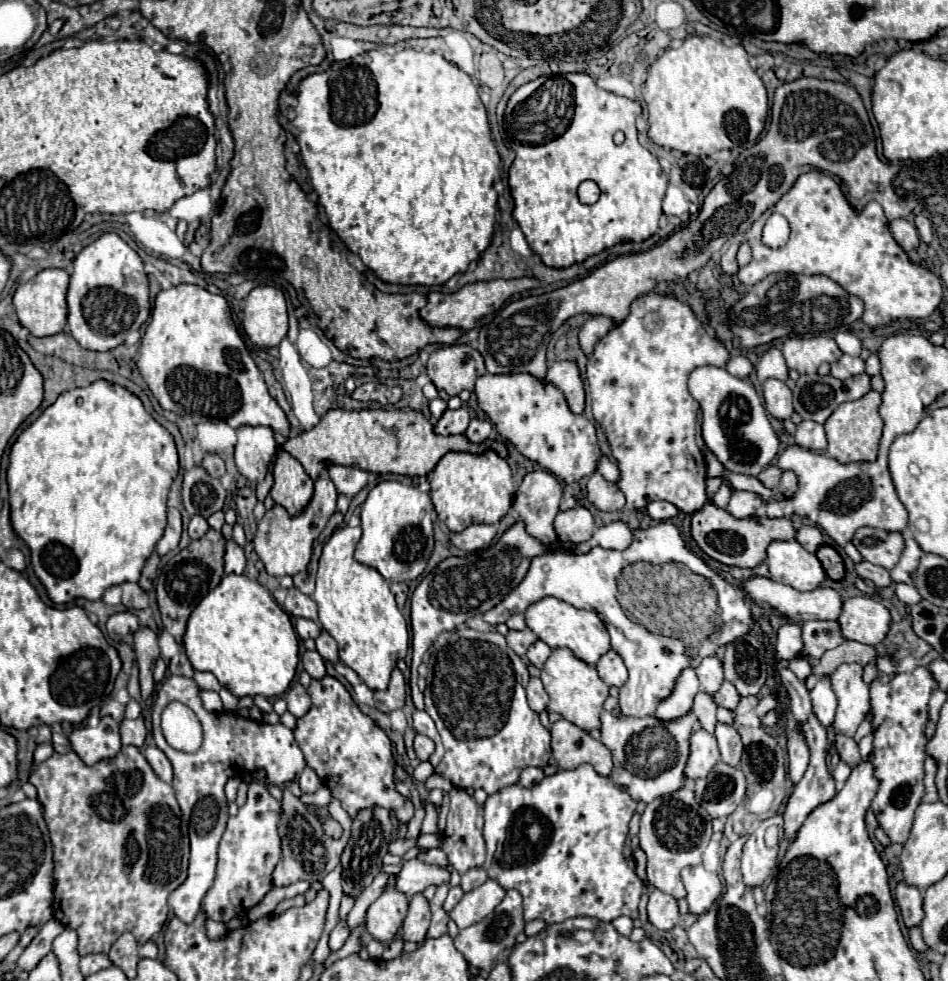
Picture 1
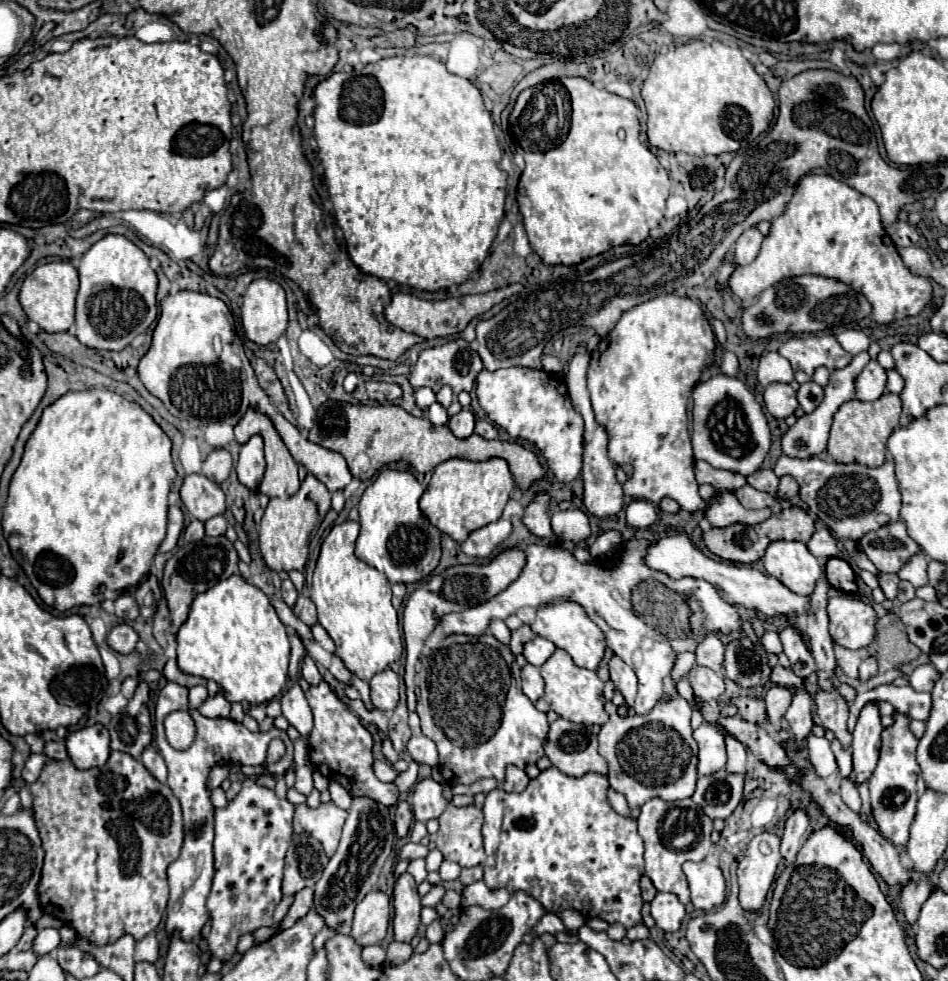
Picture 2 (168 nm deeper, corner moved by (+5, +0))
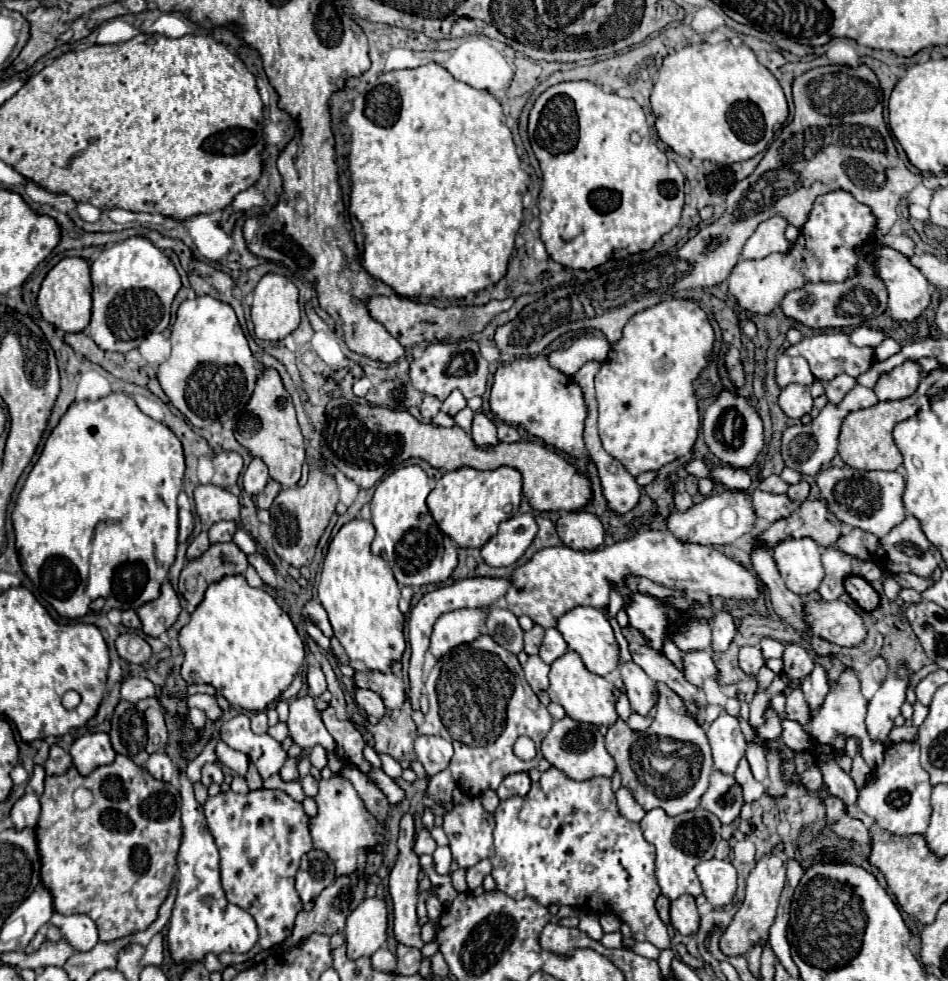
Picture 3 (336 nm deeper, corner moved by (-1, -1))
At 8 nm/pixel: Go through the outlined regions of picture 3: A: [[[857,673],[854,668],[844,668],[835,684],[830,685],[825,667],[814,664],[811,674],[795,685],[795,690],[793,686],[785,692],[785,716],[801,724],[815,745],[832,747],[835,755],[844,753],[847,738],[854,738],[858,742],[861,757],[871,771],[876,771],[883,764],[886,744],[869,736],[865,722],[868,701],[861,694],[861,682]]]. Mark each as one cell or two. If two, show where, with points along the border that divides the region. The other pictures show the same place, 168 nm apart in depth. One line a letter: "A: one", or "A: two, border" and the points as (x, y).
A: two, border (798, 684), (808, 708), (813, 713), (822, 703), (831, 685)

